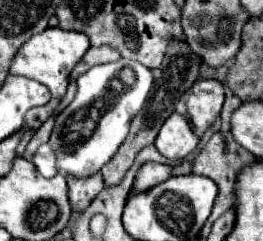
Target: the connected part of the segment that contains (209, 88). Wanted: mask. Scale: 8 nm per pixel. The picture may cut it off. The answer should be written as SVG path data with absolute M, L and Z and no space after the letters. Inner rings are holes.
M199 79L185 95L187 117L197 137L201 137L221 115L223 107L223 83L217 79Z

